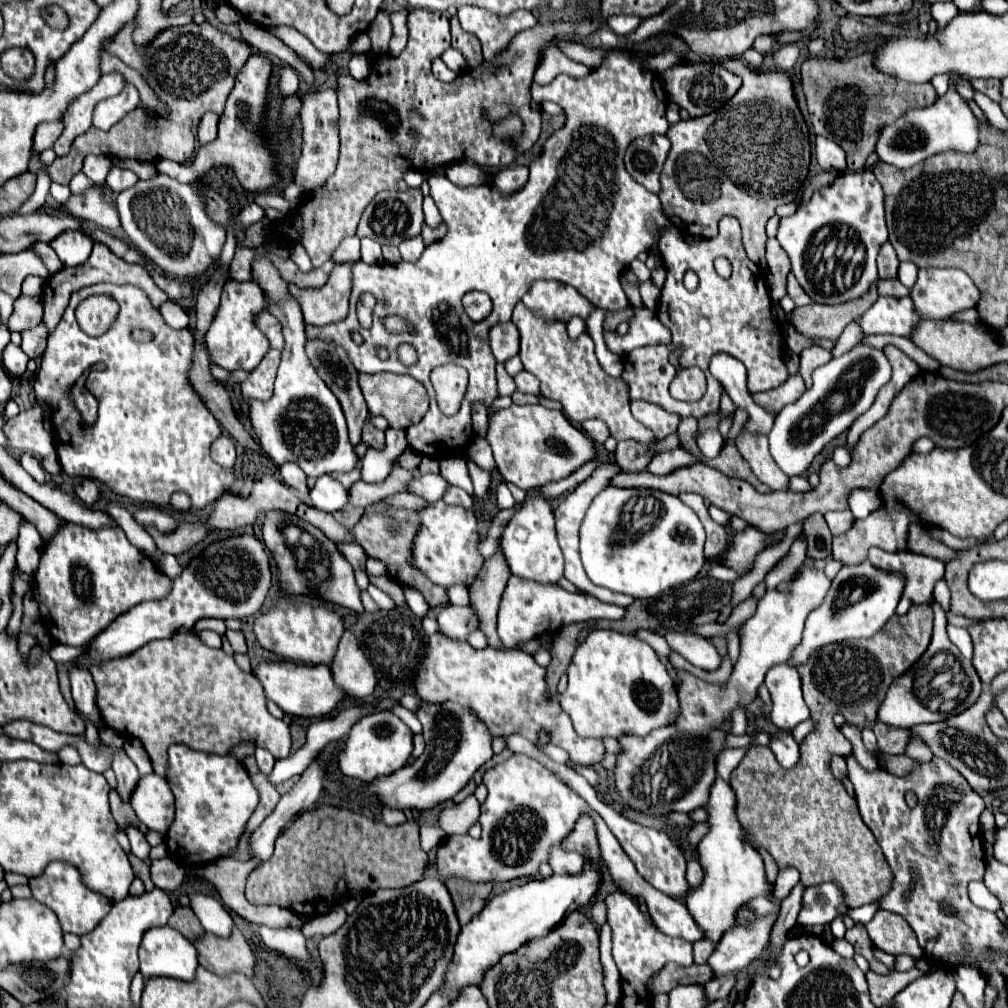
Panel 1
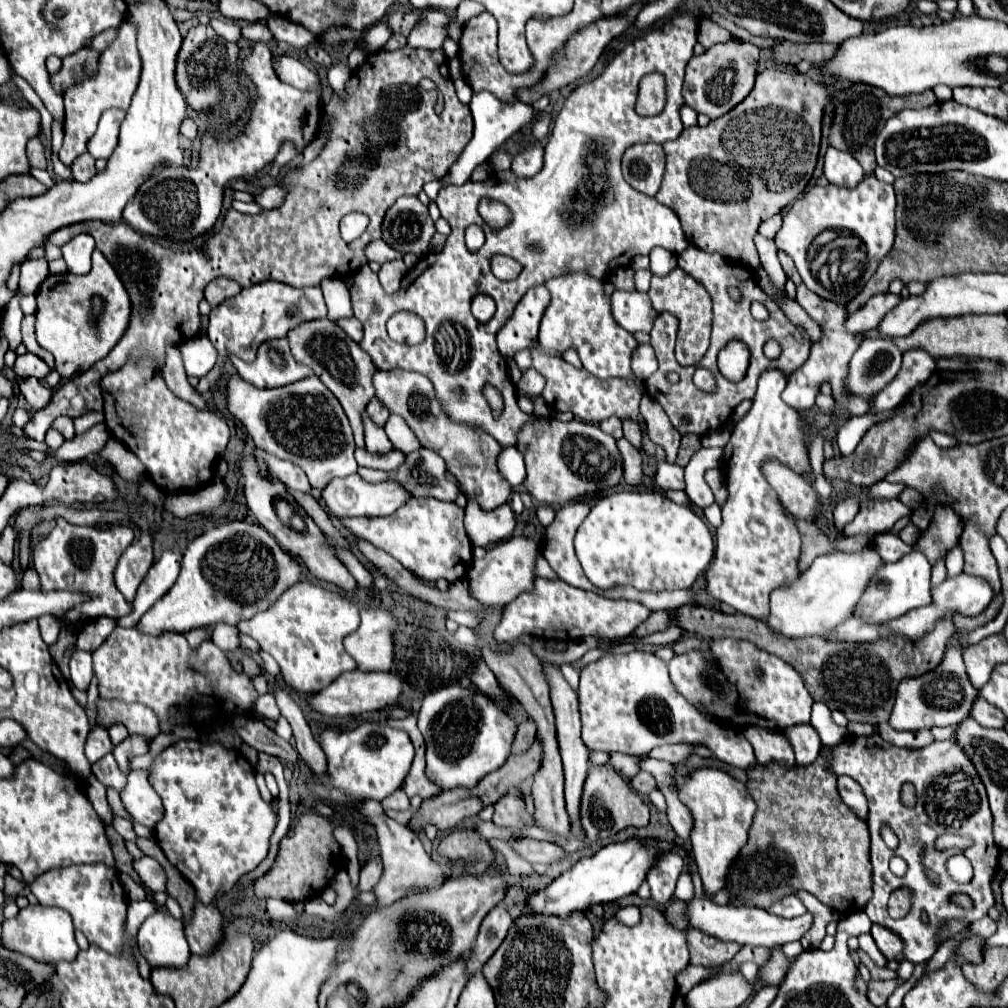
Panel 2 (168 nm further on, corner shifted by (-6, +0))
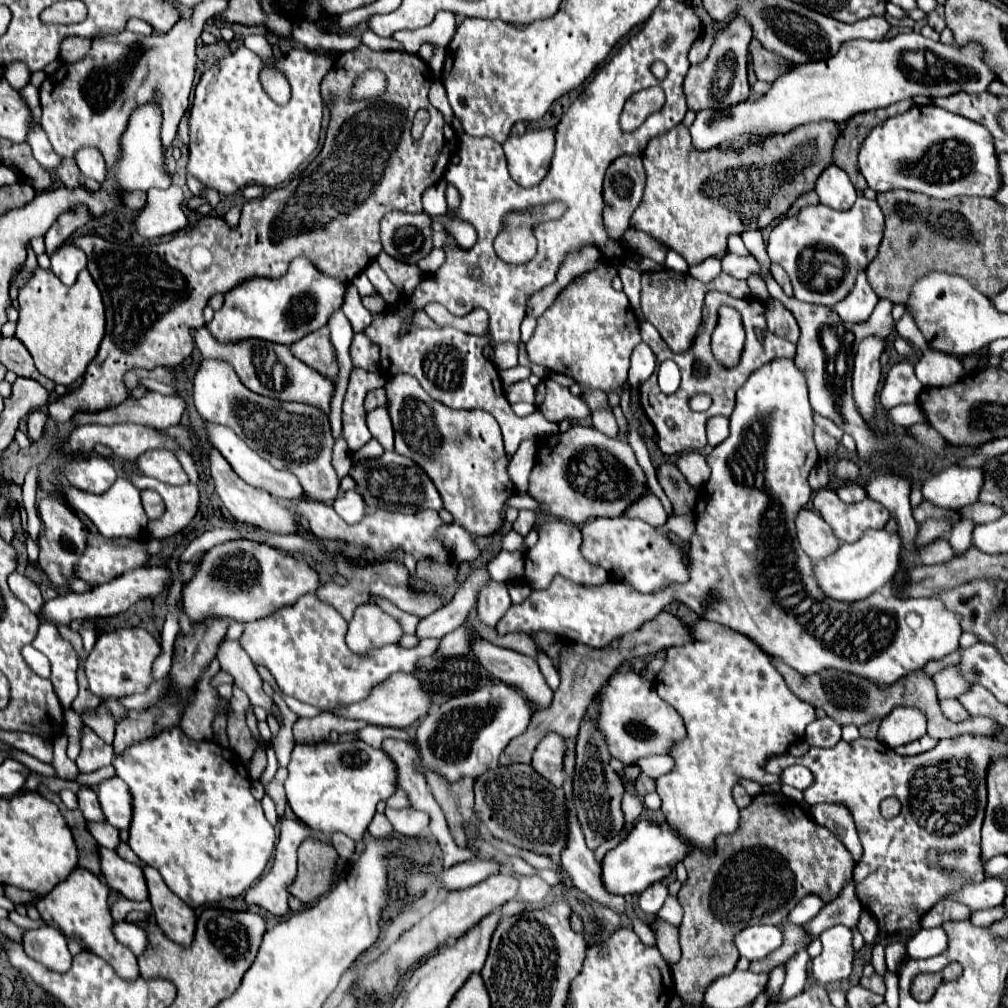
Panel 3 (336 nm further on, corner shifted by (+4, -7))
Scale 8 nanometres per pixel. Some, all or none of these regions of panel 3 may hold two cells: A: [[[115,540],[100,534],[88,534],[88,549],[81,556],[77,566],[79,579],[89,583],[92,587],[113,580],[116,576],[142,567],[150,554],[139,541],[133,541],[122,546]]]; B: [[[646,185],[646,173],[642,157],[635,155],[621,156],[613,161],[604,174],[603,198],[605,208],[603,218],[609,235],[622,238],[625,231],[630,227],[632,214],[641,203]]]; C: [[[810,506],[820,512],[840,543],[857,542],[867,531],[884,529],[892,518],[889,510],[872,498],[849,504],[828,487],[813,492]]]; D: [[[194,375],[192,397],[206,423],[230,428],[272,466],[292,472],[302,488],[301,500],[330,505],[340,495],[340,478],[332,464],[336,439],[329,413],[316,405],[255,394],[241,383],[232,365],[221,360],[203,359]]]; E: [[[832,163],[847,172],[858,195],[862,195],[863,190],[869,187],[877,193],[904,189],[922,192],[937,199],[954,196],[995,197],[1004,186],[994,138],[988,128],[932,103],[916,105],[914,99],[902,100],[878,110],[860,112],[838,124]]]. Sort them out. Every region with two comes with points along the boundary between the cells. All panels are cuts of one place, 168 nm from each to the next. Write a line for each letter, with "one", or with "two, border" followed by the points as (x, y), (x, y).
A: one
B: one
C: one
D: one
E: two, border (915, 104), (903, 113), (892, 115), (879, 123), (860, 144), (857, 166), (868, 186)

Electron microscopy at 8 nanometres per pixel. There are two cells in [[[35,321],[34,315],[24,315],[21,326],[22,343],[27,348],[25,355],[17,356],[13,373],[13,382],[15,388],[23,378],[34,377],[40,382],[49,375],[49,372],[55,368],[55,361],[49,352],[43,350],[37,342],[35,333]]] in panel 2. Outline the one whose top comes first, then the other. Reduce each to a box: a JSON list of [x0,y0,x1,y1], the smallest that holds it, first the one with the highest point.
[[20,315,55,370],[12,352,52,388]]

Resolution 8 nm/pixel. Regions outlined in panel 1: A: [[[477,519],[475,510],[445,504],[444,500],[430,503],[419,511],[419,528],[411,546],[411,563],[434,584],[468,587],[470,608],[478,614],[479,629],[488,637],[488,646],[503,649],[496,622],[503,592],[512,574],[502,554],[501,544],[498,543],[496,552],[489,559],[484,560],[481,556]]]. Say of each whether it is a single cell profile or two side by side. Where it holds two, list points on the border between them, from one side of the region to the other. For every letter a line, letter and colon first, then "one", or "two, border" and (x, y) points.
A: two, border (484, 560), (473, 581), (467, 586)

